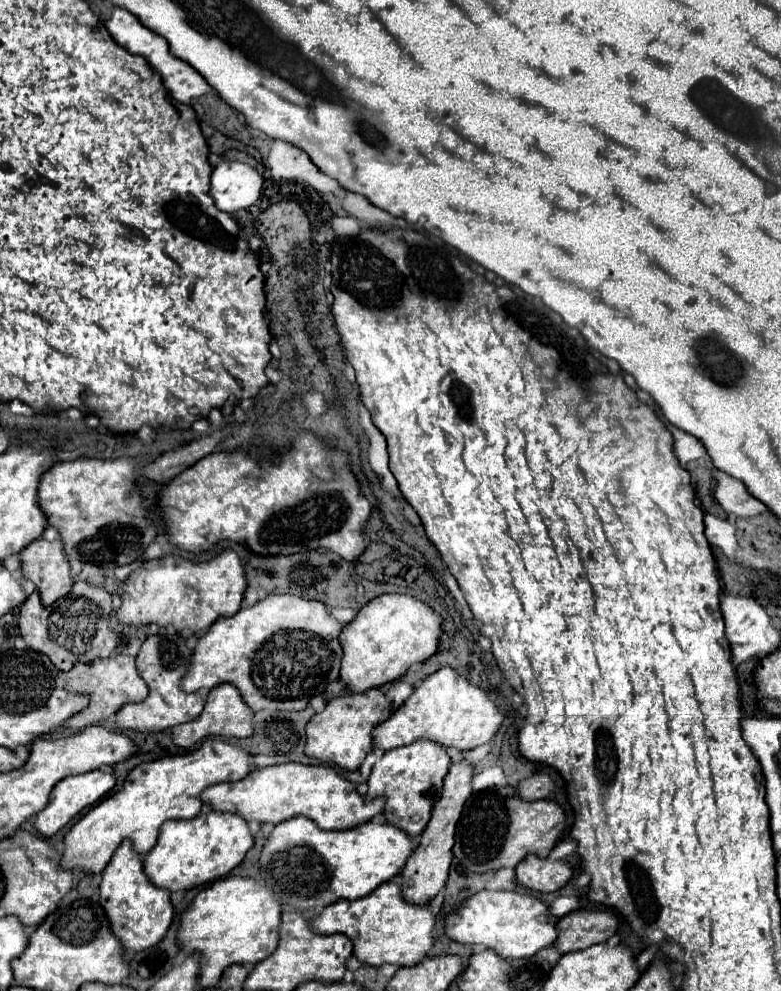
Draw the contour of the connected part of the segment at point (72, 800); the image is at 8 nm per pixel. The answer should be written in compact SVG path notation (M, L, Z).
M89 771L89 773L83 773L83 775L73 775L73 777L65 777L63 781L59 781L51 795L49 795L49 803L43 811L39 811L35 815L35 829L43 835L43 837L53 837L59 829L63 829L71 819L75 819L85 807L89 805L95 805L101 797L105 797L111 789L115 787L115 777L107 771Z

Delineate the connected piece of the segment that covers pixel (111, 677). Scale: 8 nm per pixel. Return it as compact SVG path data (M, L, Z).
M117 655L107 659L97 659L85 665L75 665L69 673L65 673L65 689L71 693L85 693L89 695L89 707L77 713L73 719L69 719L63 727L81 731L89 725L95 725L107 717L111 717L115 711L119 711L125 703L141 703L147 697L147 685L139 677L135 669L135 657L129 655Z

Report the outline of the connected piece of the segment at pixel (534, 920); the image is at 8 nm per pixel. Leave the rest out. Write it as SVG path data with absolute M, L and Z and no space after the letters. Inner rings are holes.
M479 891L471 895L459 909L445 917L445 933L457 943L483 945L503 959L533 957L539 949L551 947L557 939L549 907L531 895L519 895L515 891Z

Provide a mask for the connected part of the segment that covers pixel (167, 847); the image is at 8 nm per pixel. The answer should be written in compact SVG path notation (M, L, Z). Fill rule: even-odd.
M207 811L189 821L167 821L161 825L157 845L145 855L143 869L155 887L187 891L225 877L243 861L251 847L253 835L243 817L233 813Z

